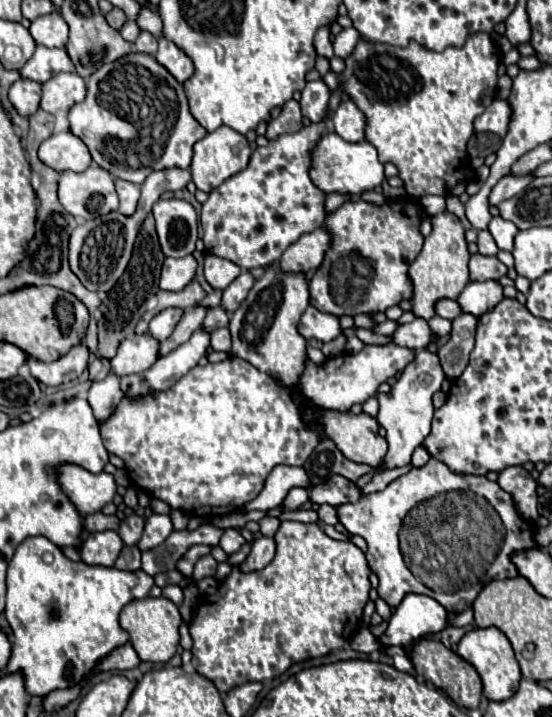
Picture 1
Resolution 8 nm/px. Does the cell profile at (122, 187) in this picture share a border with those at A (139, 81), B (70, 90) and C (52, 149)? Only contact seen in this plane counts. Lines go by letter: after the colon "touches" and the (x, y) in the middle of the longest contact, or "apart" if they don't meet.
A: touches (128, 181)
B: apart
C: apart

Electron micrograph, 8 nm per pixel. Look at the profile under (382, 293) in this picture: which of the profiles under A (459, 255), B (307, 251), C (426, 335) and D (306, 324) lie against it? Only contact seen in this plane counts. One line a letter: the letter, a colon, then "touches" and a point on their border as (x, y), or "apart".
A: touches (408, 268)
B: touches (329, 245)
C: apart
D: touches (323, 312)

